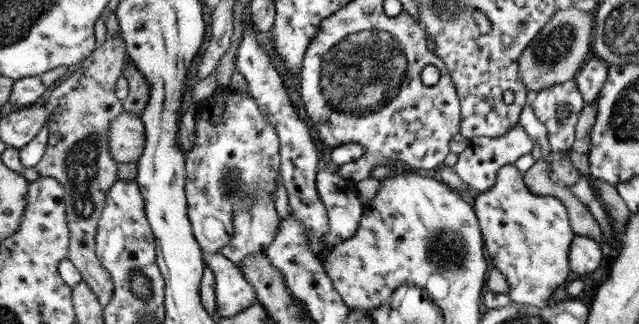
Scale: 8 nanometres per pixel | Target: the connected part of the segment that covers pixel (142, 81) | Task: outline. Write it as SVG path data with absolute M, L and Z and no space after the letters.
M130 58L125 61L122 75L128 81L129 88L127 97L122 101L124 111L141 115L141 111L148 105L150 92L148 81Z

